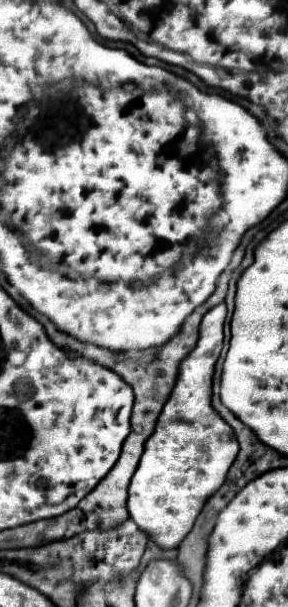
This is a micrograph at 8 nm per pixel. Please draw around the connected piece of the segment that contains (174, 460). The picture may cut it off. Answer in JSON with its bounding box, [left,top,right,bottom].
[127,303,239,549]

